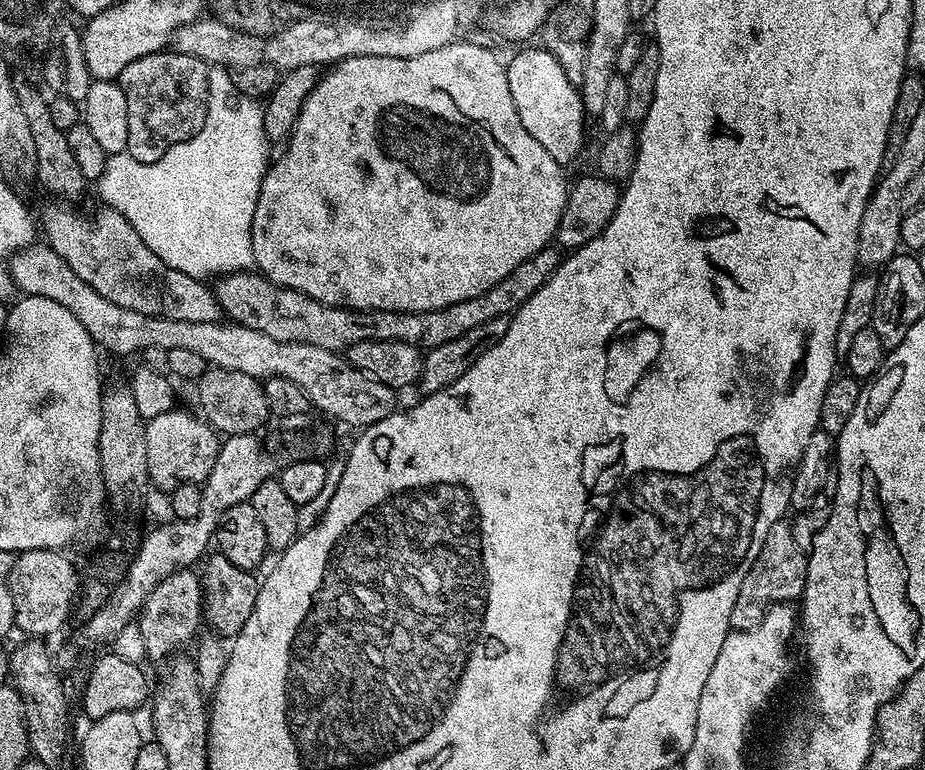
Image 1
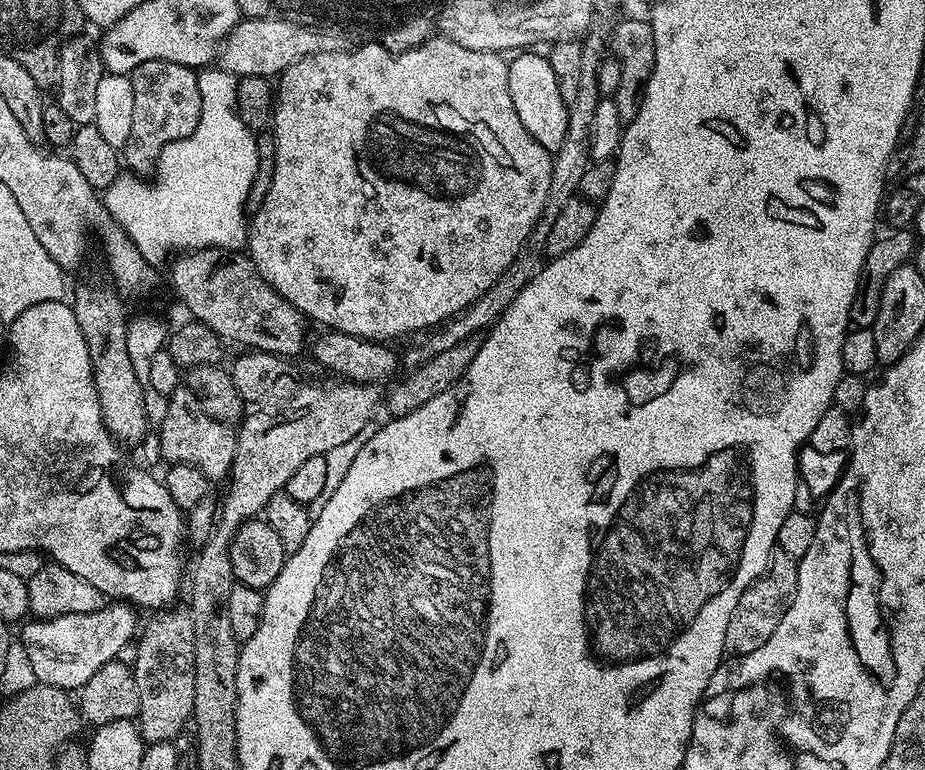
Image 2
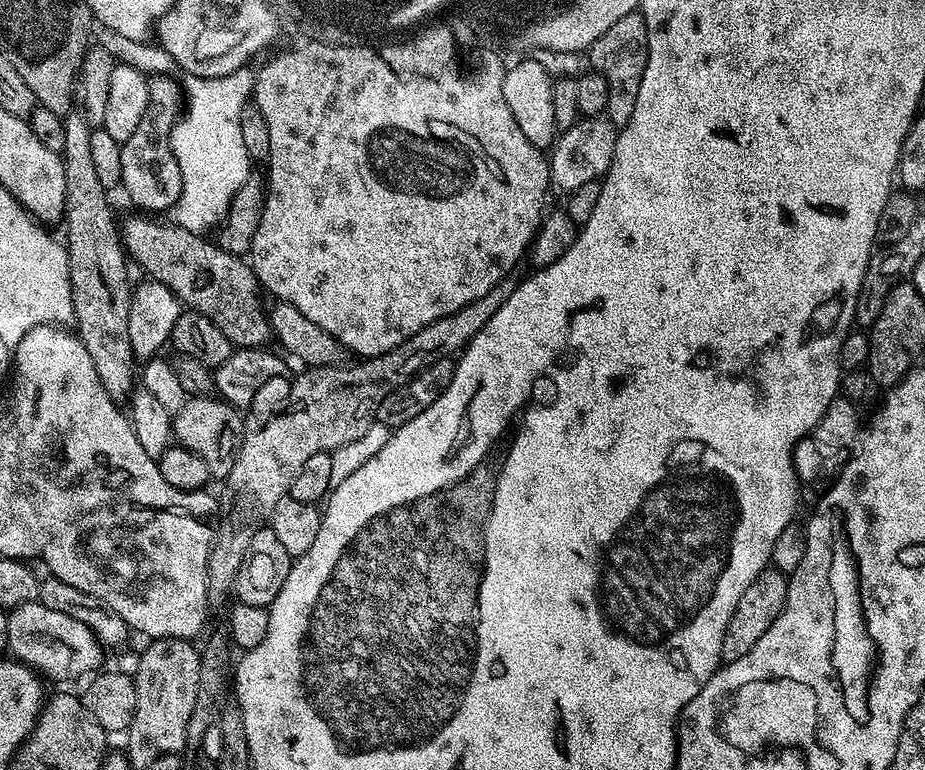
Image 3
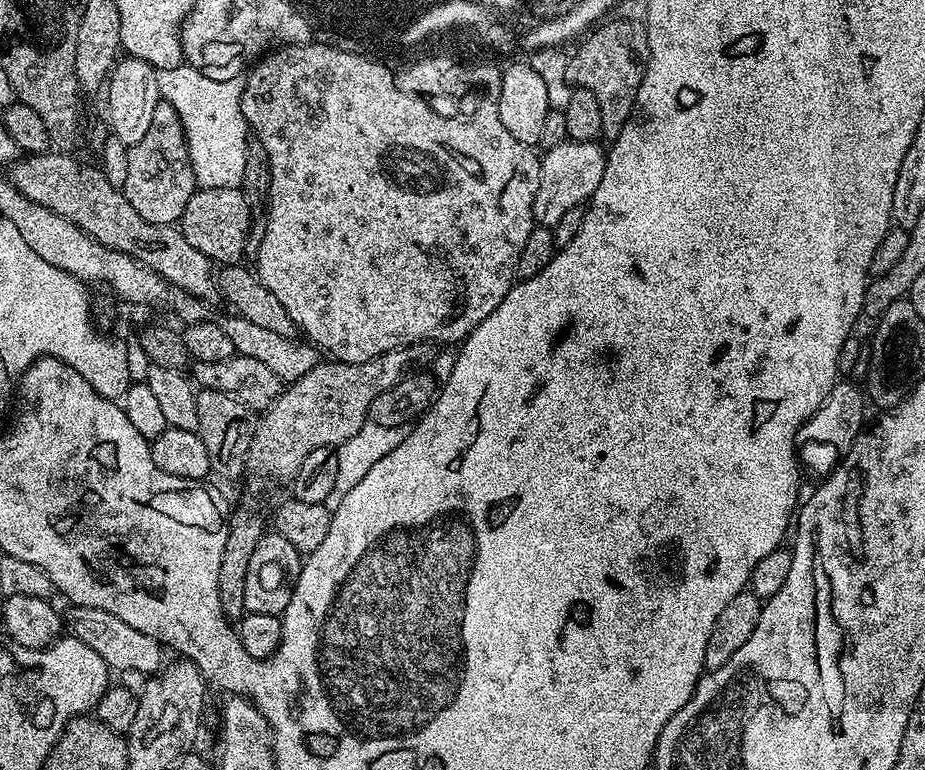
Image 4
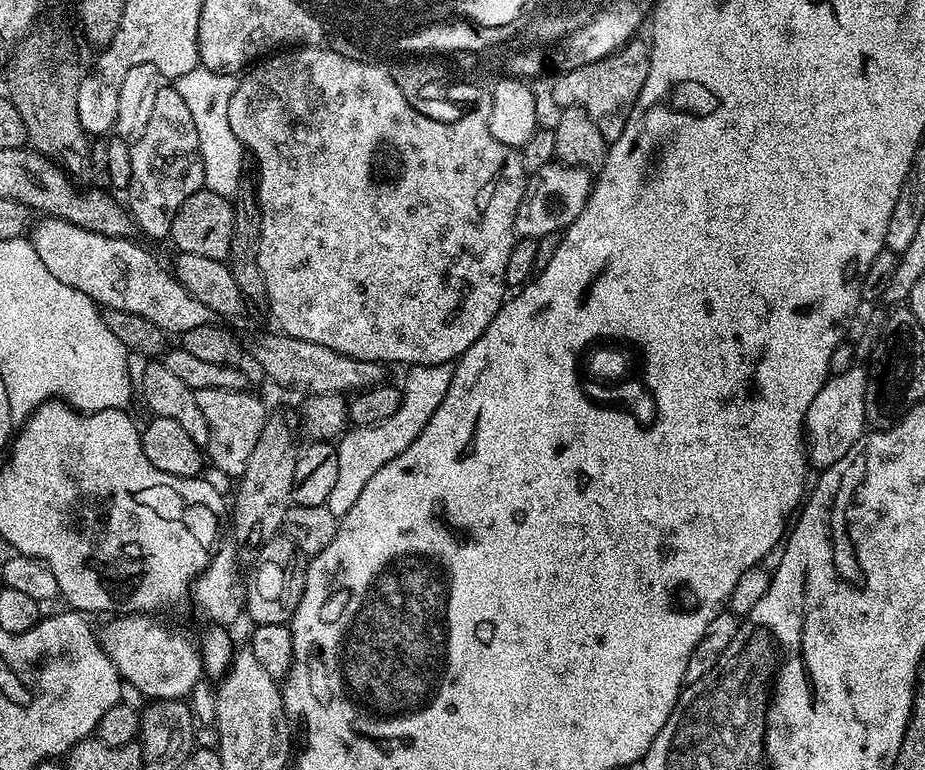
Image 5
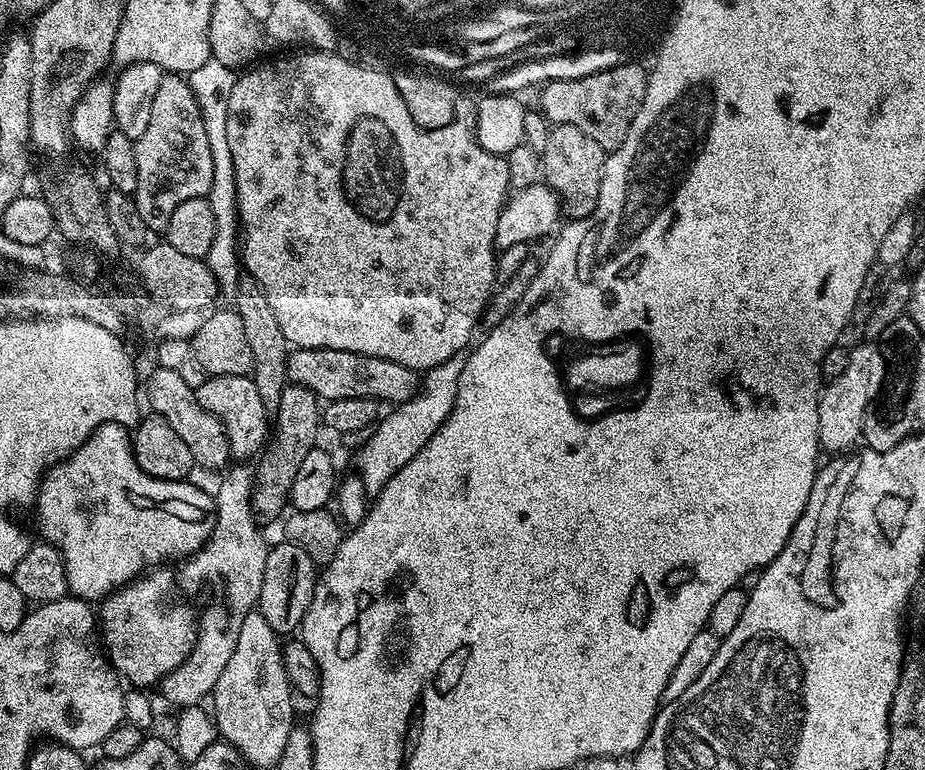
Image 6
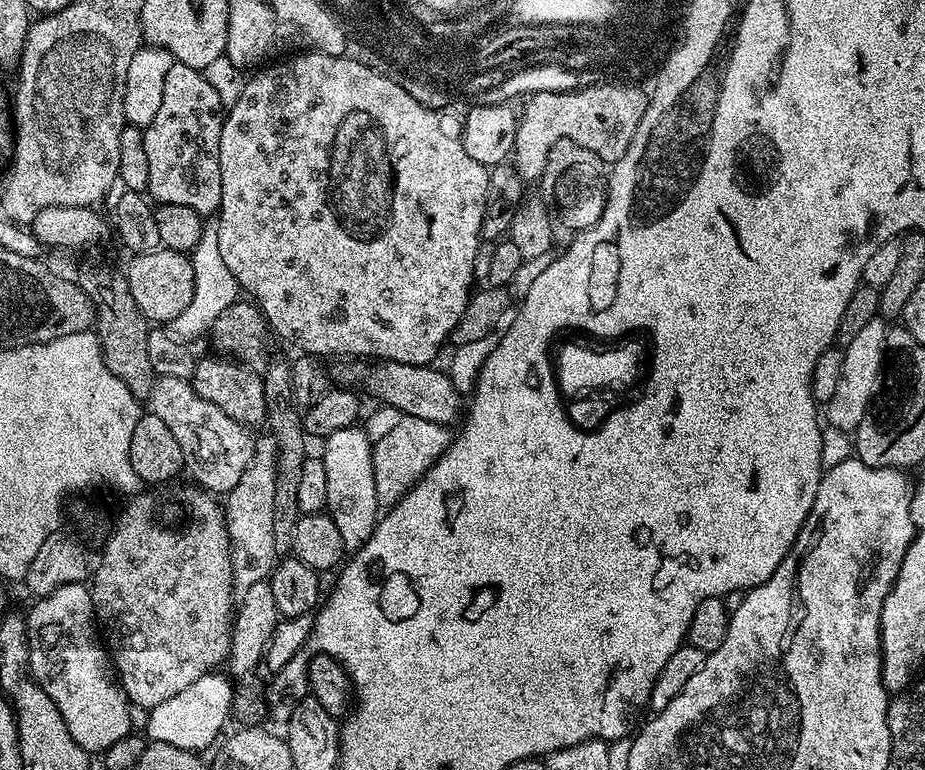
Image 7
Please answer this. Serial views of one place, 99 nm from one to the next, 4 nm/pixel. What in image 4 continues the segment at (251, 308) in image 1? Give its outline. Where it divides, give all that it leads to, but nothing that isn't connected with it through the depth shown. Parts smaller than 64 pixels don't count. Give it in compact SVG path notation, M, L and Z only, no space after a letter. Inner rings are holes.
M49 150L37 156L21 155L11 165L10 179L19 192L26 194L26 198L30 198L30 202L38 202L38 206L46 206L50 210L54 210L54 214L62 214L62 218L77 224L86 235L96 239L103 248L118 250L122 254L132 256L138 262L150 266L150 270L158 273L167 284L173 284L174 287L182 289L186 294L197 296L199 300L211 301L212 295L214 297L217 295L218 276L214 271L212 261L206 258L206 254L194 250L194 246L190 246L190 242L186 242L186 238L182 238L179 227L171 224L146 222L146 218L142 218L138 214L138 210L134 210L134 206L130 206L123 191L110 186L110 182L104 177L104 173L100 171L99 167L86 168L79 164L72 154L65 154L60 150Z

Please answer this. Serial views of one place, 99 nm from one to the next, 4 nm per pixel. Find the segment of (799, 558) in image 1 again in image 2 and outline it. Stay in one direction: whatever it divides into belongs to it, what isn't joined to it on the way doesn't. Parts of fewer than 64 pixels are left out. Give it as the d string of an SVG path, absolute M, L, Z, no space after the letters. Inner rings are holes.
M779 550L773 551L771 560L764 573L753 580L738 598L738 606L734 606L734 614L730 614L730 626L726 626L726 642L724 651L729 657L735 658L754 654L758 646L762 646L774 634L778 622L782 622L782 614L792 605L792 599L798 586L797 560L790 554Z

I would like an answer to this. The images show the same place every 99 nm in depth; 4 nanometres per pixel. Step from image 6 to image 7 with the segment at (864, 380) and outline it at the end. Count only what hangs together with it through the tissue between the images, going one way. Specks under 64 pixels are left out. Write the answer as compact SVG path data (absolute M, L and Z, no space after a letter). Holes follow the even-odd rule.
M877 318L866 322L866 326L855 336L854 342L850 342L843 349L842 378L838 381L838 390L834 390L834 398L830 398L830 402L826 405L826 412L828 412L827 423L847 434L855 433L862 418L866 418L868 407L877 399L878 389L882 384L884 343L888 333L888 328L882 320Z

